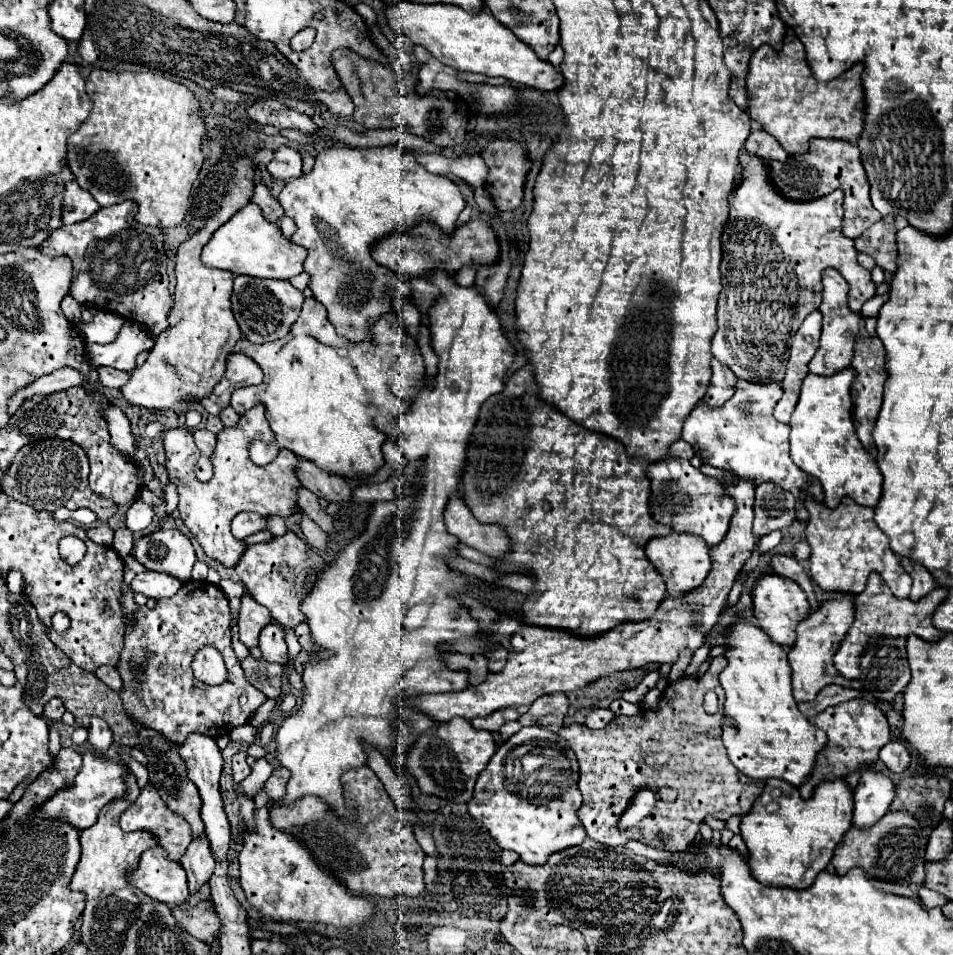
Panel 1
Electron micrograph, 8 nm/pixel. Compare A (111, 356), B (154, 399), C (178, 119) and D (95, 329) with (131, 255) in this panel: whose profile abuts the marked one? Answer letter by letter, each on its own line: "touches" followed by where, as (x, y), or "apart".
A: touches (141, 326)
B: touches (166, 319)
C: touches (136, 212)
D: touches (113, 312)

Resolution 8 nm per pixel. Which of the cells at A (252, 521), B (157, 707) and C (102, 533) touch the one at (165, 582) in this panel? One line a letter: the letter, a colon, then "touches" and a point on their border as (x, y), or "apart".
A: apart
B: touches (172, 596)
C: apart

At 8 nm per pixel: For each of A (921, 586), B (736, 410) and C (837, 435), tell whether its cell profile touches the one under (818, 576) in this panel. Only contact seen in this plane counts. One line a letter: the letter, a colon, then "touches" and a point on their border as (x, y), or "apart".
A: touches (911, 585)
B: touches (816, 500)
C: touches (852, 499)

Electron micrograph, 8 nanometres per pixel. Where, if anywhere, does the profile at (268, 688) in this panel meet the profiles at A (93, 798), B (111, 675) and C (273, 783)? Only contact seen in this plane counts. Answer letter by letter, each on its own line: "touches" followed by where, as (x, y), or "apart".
A: apart
B: apart
C: apart

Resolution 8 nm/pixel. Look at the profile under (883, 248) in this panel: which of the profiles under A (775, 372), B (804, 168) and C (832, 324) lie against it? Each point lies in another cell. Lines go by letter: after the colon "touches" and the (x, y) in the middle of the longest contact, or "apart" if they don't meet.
A: touches (854, 246)
B: touches (868, 228)
C: apart

